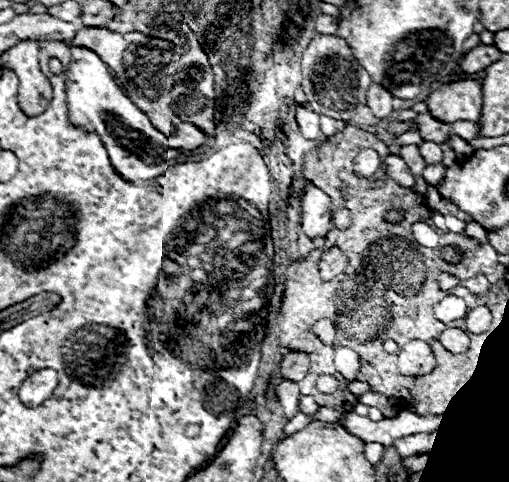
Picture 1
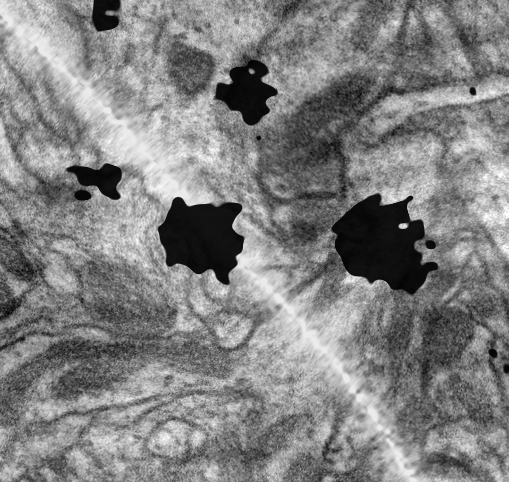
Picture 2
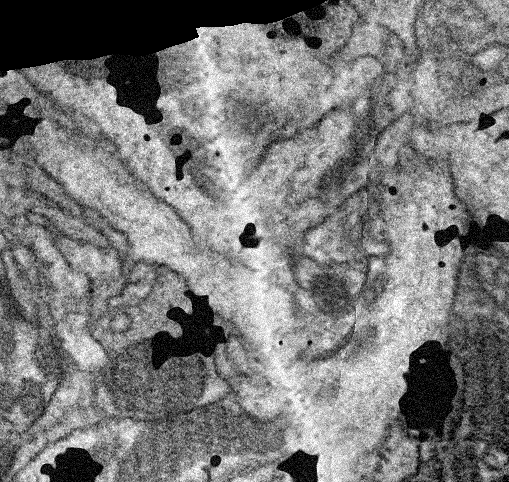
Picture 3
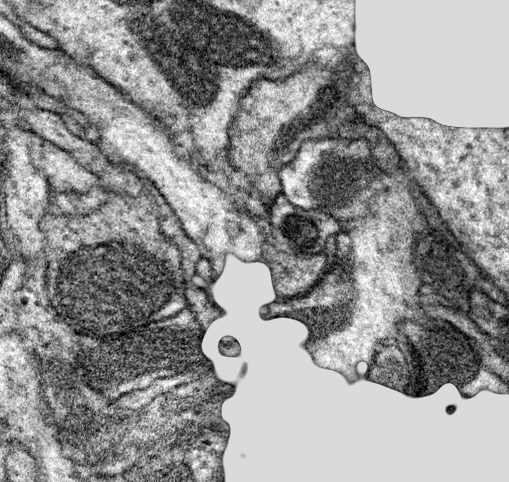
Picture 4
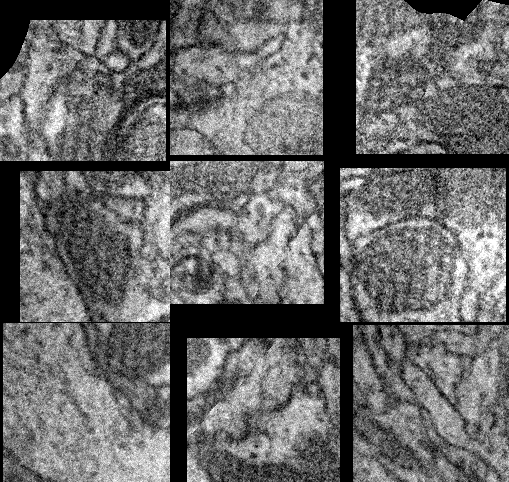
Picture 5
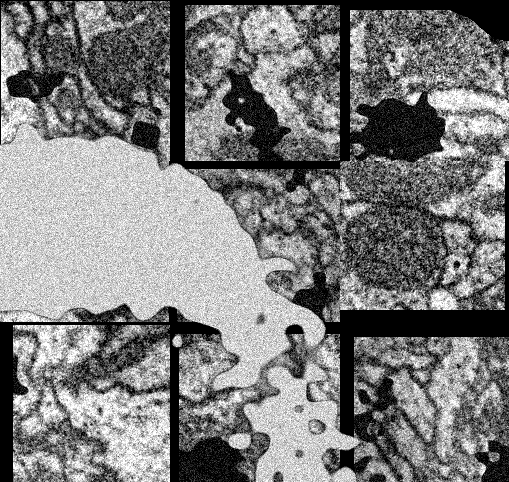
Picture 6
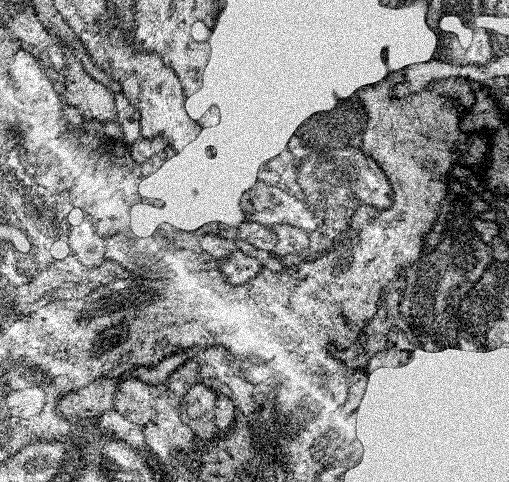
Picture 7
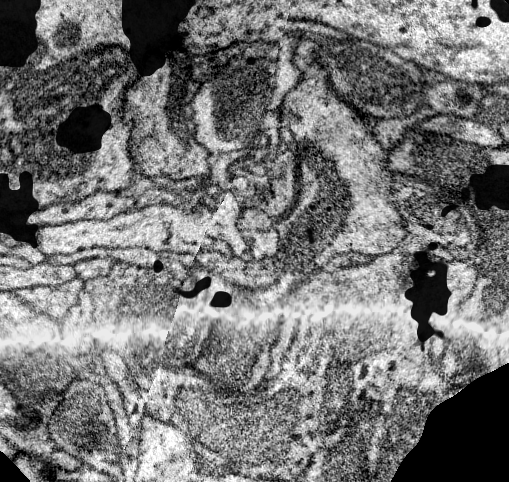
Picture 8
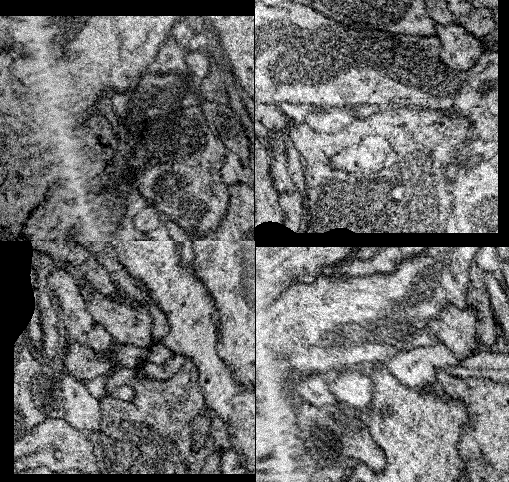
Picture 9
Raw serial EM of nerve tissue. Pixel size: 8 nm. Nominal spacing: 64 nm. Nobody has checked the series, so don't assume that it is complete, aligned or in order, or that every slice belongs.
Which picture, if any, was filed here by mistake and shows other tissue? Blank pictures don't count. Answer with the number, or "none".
1

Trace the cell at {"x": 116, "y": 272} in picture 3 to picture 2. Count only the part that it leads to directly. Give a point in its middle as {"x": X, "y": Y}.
{"x": 48, "y": 158}

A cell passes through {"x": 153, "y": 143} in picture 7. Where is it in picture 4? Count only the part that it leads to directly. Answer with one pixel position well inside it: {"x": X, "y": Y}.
{"x": 63, "y": 203}

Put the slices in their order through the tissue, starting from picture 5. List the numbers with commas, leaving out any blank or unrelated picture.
5, 8, 4, 6, 3, 9, 2, 7

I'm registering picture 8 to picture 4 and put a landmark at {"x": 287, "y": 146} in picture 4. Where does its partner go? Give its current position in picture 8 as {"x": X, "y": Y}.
{"x": 183, "y": 118}

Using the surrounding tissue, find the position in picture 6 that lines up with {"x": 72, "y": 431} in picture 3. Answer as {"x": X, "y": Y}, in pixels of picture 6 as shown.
{"x": 494, "y": 241}

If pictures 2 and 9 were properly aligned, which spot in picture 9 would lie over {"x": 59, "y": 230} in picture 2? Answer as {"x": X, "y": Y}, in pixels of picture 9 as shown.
{"x": 105, "y": 380}

